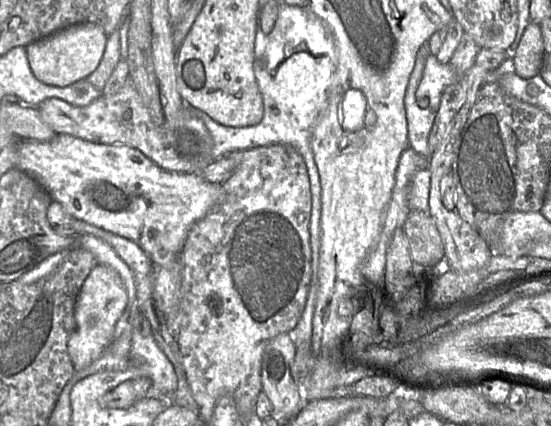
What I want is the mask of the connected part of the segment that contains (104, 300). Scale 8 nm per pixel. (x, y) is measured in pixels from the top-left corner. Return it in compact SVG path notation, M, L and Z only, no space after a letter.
M97 264L85 279L75 302L76 328L68 340L68 353L75 370L80 370L98 359L114 340L114 329L128 296L120 275L107 265Z

